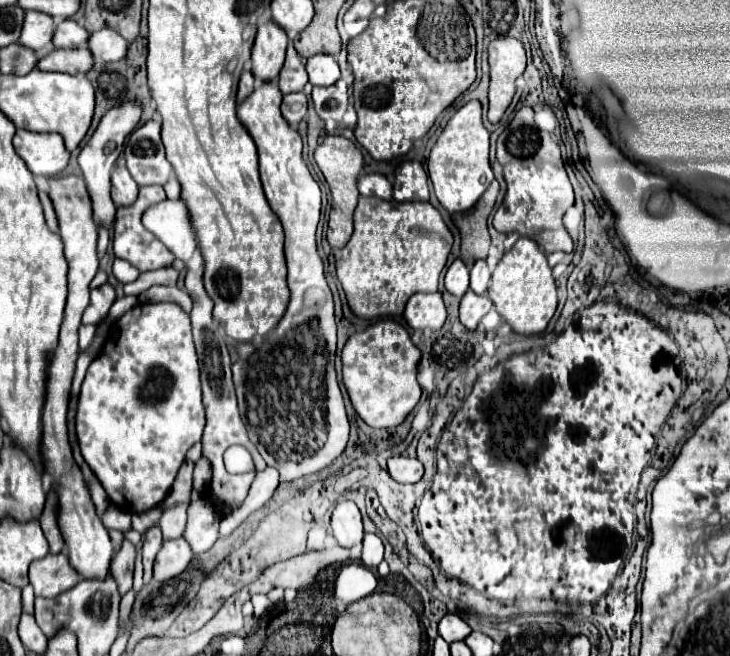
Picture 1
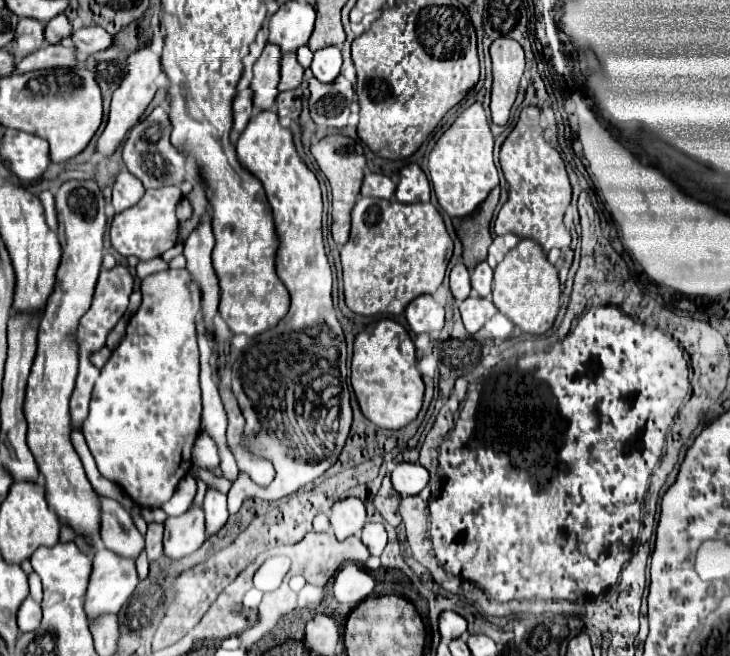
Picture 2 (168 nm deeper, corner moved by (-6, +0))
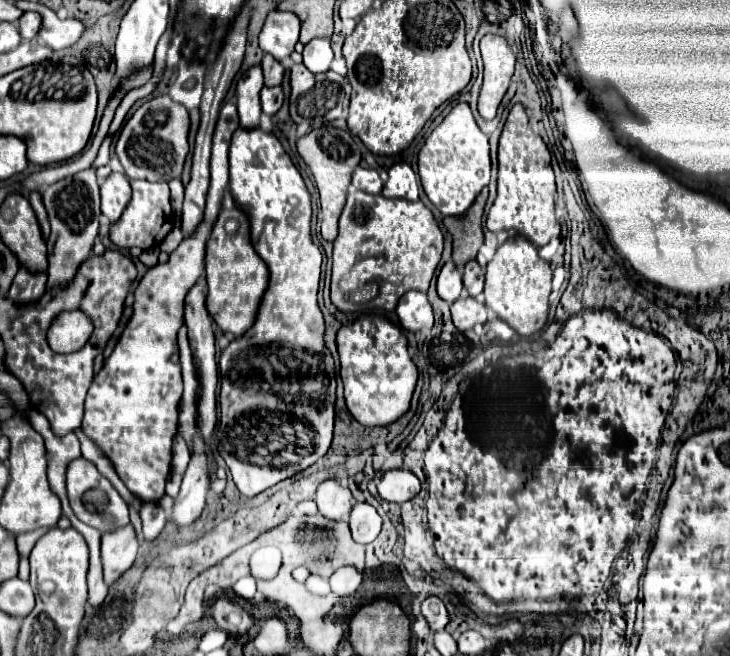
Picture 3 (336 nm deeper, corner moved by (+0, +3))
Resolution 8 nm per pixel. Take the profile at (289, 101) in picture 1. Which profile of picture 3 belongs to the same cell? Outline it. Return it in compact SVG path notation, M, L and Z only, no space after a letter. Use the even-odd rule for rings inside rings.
M264 86L260 90L260 106L262 106L262 112L266 112L268 116L272 116L280 110L282 100L284 100L284 94L282 94L280 86L274 86L274 88Z

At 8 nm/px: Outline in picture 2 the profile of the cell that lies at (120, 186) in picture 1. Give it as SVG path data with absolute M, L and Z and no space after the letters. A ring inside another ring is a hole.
M122 171L112 187L112 205L114 211L120 213L132 205L136 205L144 195L144 185L138 177L134 177L130 171Z

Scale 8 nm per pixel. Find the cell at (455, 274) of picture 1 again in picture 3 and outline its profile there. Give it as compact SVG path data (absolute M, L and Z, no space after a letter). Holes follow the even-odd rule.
M446 262L438 274L438 282L436 282L436 292L440 298L444 298L444 302L456 302L460 298L462 292L462 274L456 270L456 266L452 262Z

